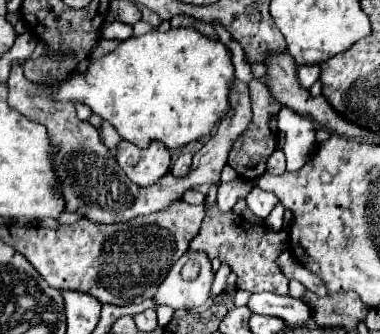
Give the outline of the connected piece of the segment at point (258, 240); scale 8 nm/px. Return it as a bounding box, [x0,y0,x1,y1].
[188,205,290,295]

